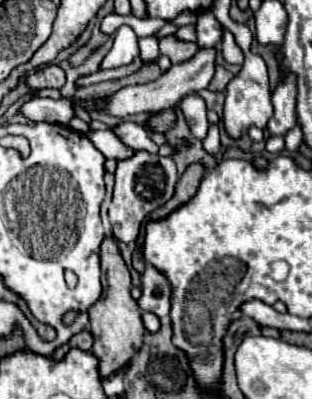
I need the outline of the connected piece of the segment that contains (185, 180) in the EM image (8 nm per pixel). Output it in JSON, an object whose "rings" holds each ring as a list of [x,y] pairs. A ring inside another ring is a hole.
{"rings":[[[200,164],[188,166],[188,170],[178,180],[178,186],[176,186],[176,192],[174,192],[172,200],[168,200],[160,210],[150,214],[150,220],[162,220],[168,214],[172,214],[174,210],[178,210],[182,204],[186,204],[196,194],[202,176],[204,176],[204,166],[200,166]]]}

